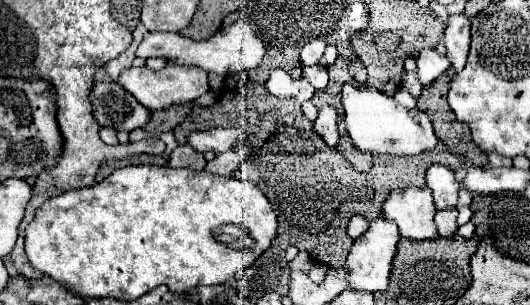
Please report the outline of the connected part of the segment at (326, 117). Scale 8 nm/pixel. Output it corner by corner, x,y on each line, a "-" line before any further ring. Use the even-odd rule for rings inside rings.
322,107
318,111
318,117
314,121
314,131
330,145
334,147
338,143
338,127
336,127
336,109
334,107

